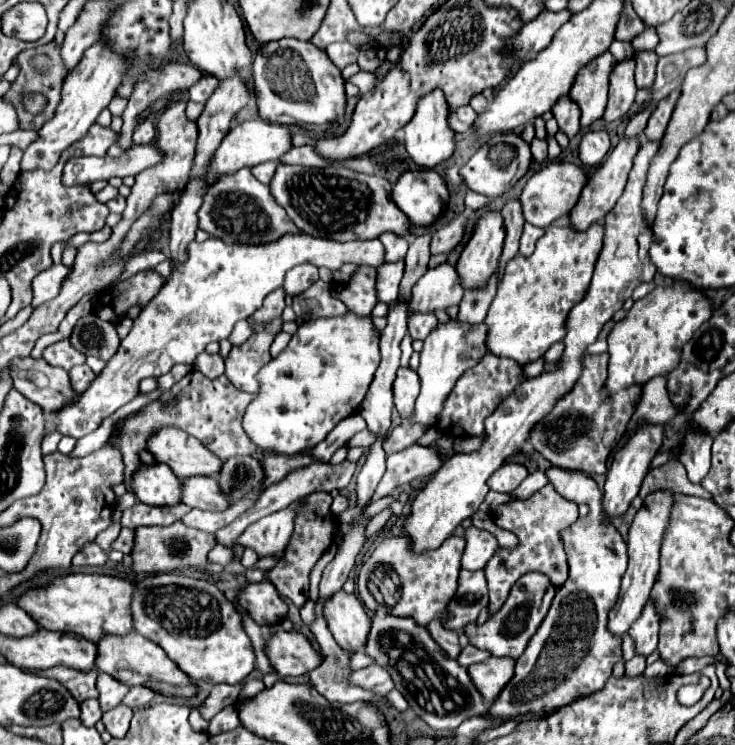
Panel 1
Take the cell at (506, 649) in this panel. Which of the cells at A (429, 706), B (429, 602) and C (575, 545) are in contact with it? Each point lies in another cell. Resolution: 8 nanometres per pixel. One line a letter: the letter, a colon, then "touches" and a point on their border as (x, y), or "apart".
A: apart
B: apart
C: touches (539, 625)

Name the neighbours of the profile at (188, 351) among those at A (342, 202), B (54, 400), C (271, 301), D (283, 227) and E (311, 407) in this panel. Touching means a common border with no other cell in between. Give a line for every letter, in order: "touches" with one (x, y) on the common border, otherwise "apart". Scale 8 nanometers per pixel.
A: touches (336, 240)
B: touches (63, 405)
C: touches (263, 300)
D: touches (253, 243)
E: apart

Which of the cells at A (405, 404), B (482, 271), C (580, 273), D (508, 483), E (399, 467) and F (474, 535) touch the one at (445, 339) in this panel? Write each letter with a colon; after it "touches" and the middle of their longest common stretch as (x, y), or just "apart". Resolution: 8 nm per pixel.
A: touches (417, 395)
B: apart
C: touches (486, 336)
D: apart
E: touches (402, 448)
F: apart

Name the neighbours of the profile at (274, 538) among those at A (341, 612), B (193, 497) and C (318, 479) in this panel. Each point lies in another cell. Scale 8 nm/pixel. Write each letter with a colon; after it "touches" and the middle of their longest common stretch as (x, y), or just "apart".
A: apart
B: apart
C: touches (264, 516)

